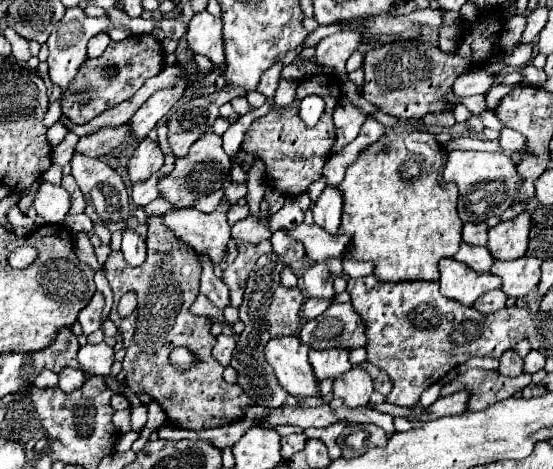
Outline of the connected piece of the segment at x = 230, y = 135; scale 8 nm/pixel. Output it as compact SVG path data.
M273 97L267 98L263 106L255 109L255 111L248 112L247 114L240 116L235 123L231 124L222 136L224 151L230 158L232 158L232 156L234 156L234 154L236 154L236 152L240 149L249 126L257 118L260 118L270 112L274 106L275 102Z

